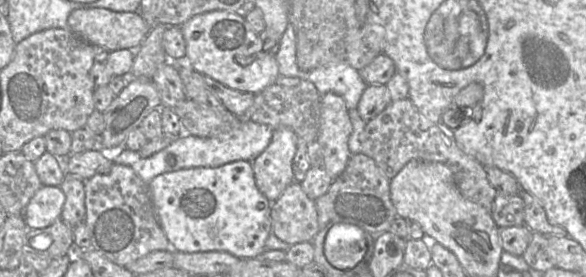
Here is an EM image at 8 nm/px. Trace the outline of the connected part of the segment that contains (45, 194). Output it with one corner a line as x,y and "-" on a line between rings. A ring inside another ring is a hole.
44,186
34,194
23,211
29,229
41,229
61,218
65,194
60,186

